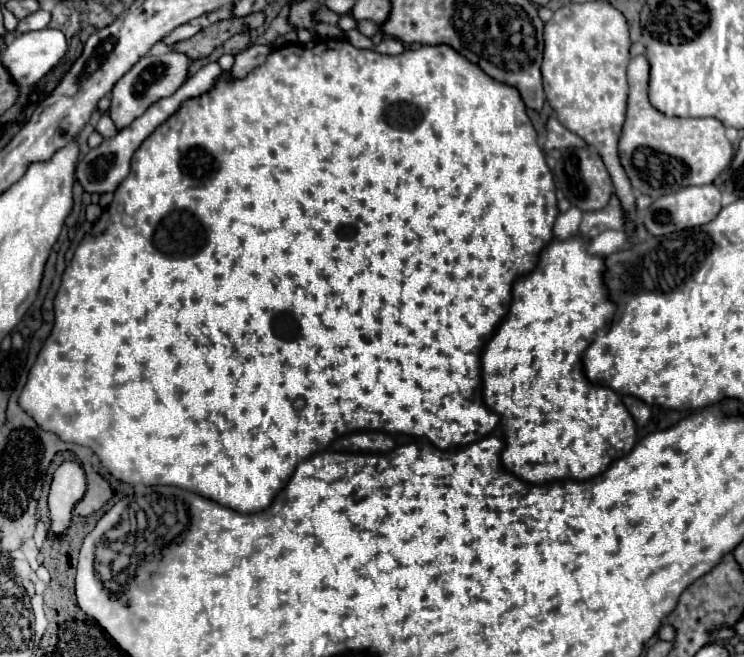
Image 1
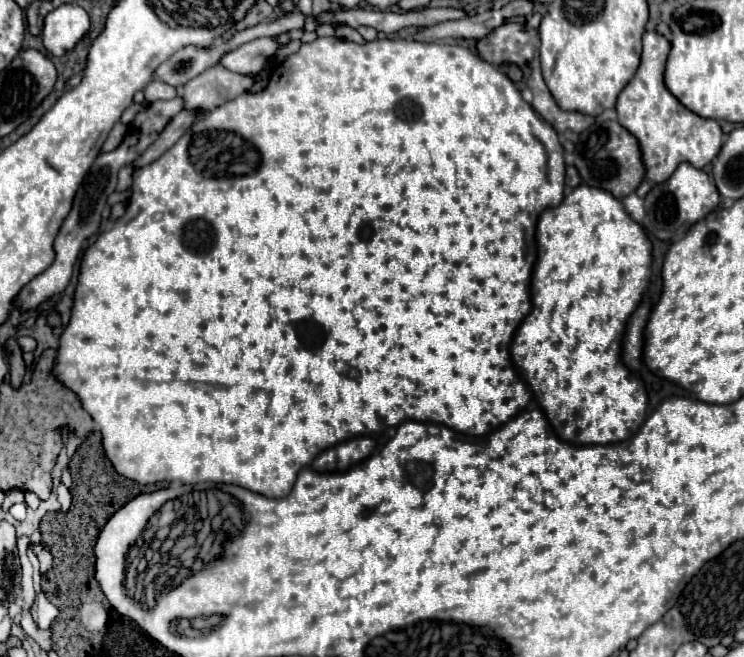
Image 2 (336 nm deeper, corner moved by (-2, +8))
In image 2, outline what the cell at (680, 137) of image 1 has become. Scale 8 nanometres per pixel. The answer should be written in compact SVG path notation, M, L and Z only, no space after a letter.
M658 32L644 34L642 62L634 78L620 92L616 102L618 122L638 138L650 182L664 182L680 162L690 162L694 168L706 166L722 146L722 128L716 120L702 118L688 110L664 84L664 66L670 54L670 40Z

